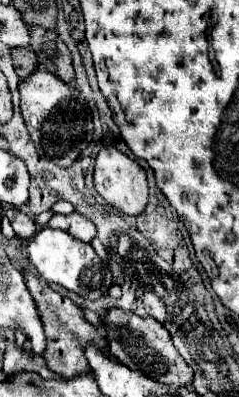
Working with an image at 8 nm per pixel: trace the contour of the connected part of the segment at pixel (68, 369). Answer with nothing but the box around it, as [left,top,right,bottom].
[23,271,107,379]

